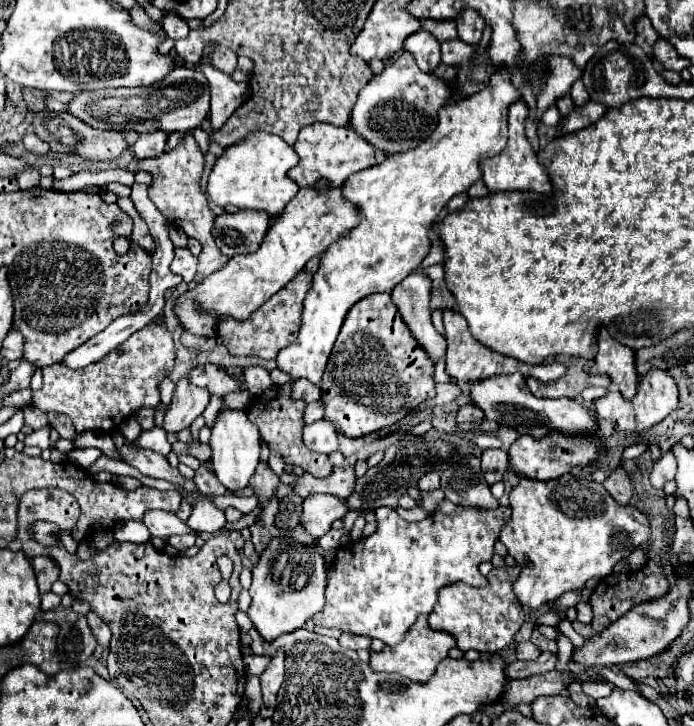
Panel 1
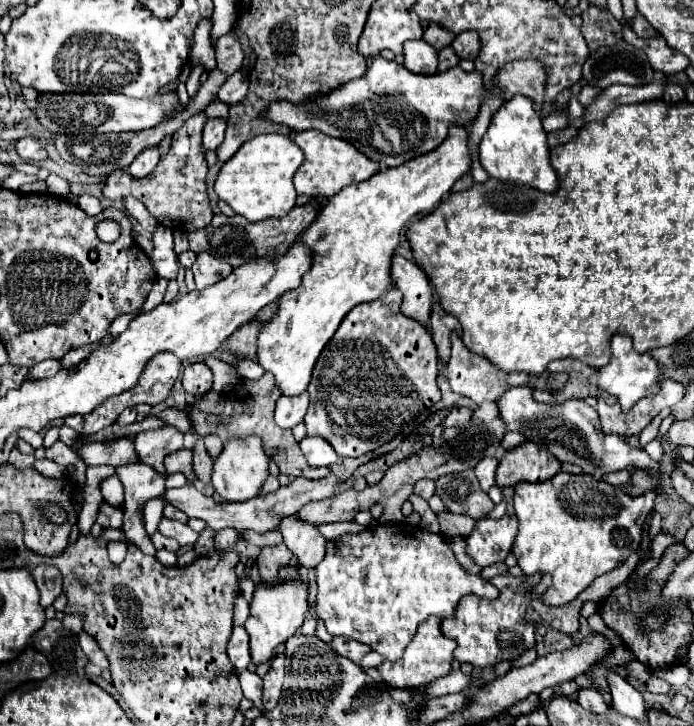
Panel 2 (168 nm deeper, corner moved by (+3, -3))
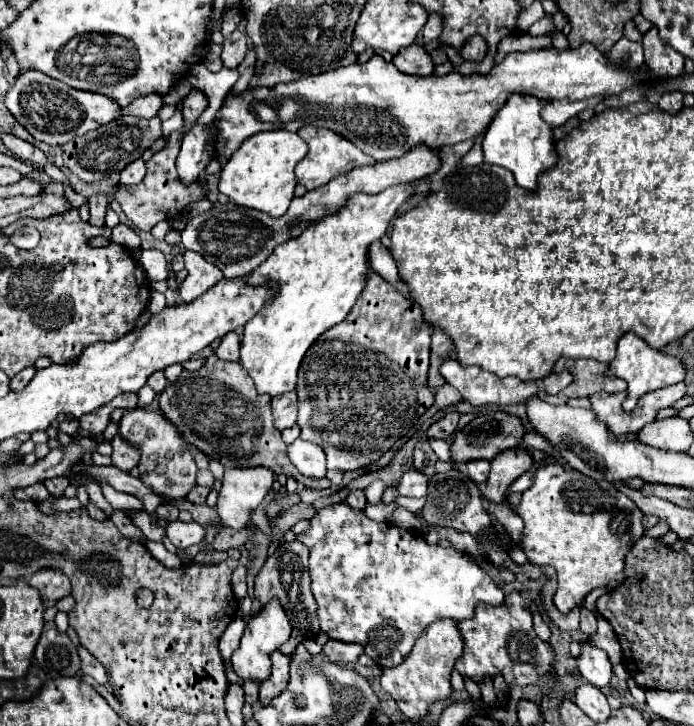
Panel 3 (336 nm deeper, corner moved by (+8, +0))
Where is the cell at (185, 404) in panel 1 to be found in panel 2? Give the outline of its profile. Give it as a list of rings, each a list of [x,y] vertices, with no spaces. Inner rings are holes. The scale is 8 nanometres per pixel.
[[[165,425],[155,431],[141,431],[133,437],[133,441],[139,461],[151,465],[155,471],[161,473],[165,473],[163,457],[177,449],[183,449],[183,435],[173,425]]]

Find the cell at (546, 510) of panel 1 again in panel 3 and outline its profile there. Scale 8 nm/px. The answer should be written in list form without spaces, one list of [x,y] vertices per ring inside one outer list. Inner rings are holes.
[[[544,464],[538,468],[534,484],[522,494],[522,502],[516,514],[526,524],[522,536],[522,550],[526,552],[528,560],[538,566],[550,564],[558,572],[558,590],[554,594],[554,604],[562,614],[568,614],[572,608],[580,606],[582,600],[594,588],[608,588],[608,592],[620,588],[626,580],[624,576],[626,552],[634,546],[638,538],[642,538],[646,530],[642,526],[644,514],[640,512],[640,508],[626,494],[616,490],[614,484],[606,480],[598,482],[590,476],[578,474],[576,470],[564,470],[558,464]]]

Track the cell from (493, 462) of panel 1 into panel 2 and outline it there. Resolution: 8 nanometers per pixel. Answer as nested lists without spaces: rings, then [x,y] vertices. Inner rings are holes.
[[[485,457],[475,465],[475,475],[485,491],[489,491],[495,485],[495,471],[497,471],[499,461],[495,457]]]

